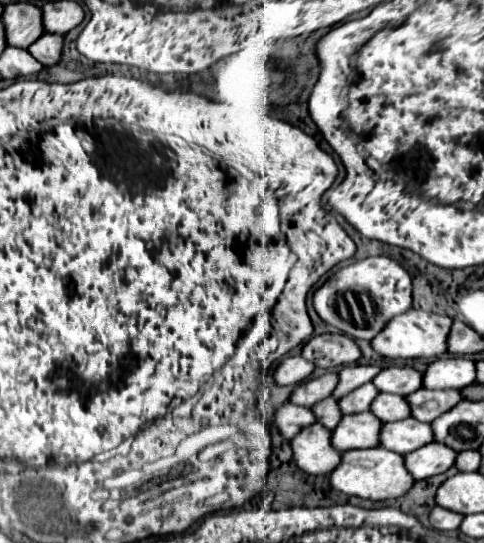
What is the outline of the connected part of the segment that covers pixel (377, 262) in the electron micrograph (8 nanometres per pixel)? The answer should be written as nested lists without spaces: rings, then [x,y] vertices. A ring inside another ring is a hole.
[[[366,257],[338,269],[328,281],[322,283],[312,295],[316,313],[336,329],[344,331],[352,339],[370,341],[384,325],[412,307],[412,279],[410,275],[390,257]],[[356,307],[356,309],[352,309]],[[358,313],[358,327],[356,327]]]

